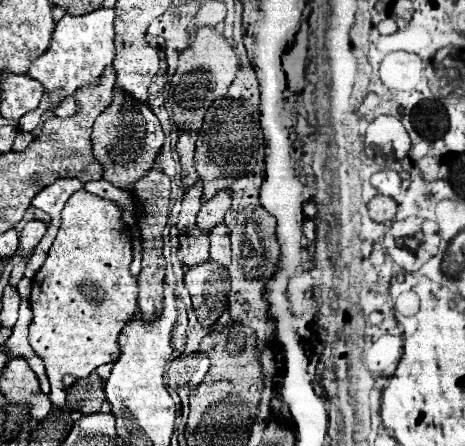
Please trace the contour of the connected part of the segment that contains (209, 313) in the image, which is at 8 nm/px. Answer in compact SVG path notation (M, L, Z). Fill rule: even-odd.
M206 260L204 264L186 270L184 284L190 290L198 322L204 328L212 328L228 306L228 270L220 268L220 264L212 264L212 260Z

